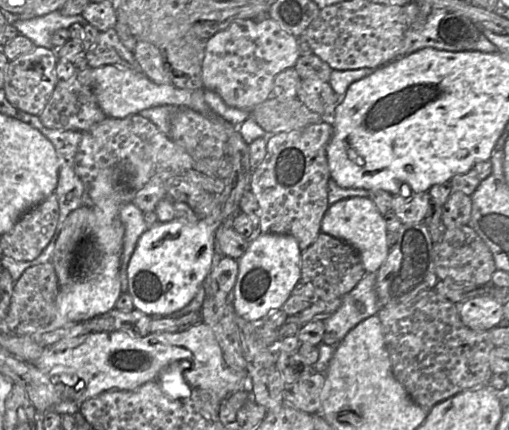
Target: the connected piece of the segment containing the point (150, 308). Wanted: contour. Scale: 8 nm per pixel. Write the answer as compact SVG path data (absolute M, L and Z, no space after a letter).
M174 219L158 223L139 238L128 266L128 292L134 307L150 316L169 316L188 305L214 267L218 225Z

